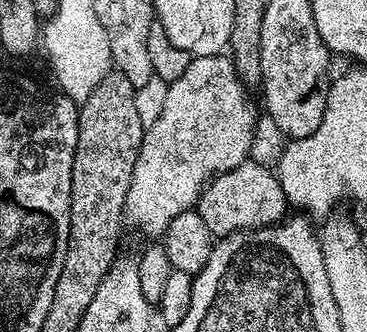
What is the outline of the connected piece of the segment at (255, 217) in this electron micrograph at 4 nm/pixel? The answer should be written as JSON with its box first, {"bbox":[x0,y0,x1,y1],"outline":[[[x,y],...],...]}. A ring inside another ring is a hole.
{"bbox":[194,159,290,238],"outline":[[[255,159],[244,161],[225,173],[219,173],[204,186],[200,199],[194,206],[200,213],[202,223],[212,232],[213,238],[225,237],[228,233],[240,233],[244,229],[264,229],[283,221],[290,206],[275,174]]]}

